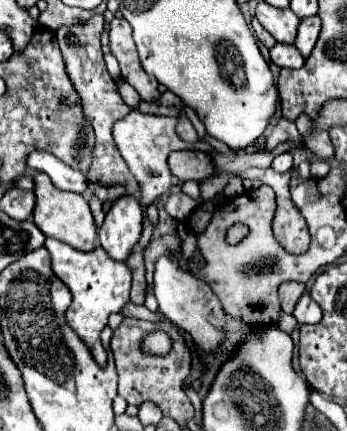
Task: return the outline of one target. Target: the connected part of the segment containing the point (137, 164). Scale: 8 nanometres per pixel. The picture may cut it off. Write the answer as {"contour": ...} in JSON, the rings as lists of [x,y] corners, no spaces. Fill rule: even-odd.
{"contour":[[[131,111],[125,119],[117,121],[117,125],[113,127],[115,145],[121,151],[121,157],[125,159],[125,163],[129,165],[129,171],[139,183],[139,189],[141,189],[139,203],[143,209],[149,207],[157,197],[169,193],[171,189],[171,171],[167,167],[169,153],[183,149],[195,149],[211,154],[214,152],[212,147],[205,142],[181,141],[175,133],[175,123],[167,123],[167,121],[175,121],[175,117],[157,117],[157,115],[145,115],[141,111]],[[167,127],[173,127],[173,129],[167,129]]]}

